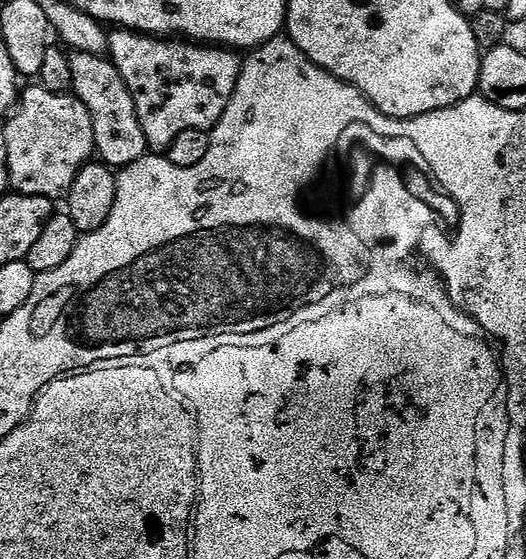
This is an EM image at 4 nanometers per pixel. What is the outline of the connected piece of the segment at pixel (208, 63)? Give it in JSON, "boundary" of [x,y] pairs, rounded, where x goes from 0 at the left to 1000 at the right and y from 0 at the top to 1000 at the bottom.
{"boundary":[[[232,48],[209,54],[203,95],[222,127],[230,127],[245,170],[253,170],[253,191],[260,191],[279,265],[295,277],[316,270],[344,234],[407,231],[428,206],[428,191],[435,191],[462,125],[456,97],[430,84],[312,70]]]}

